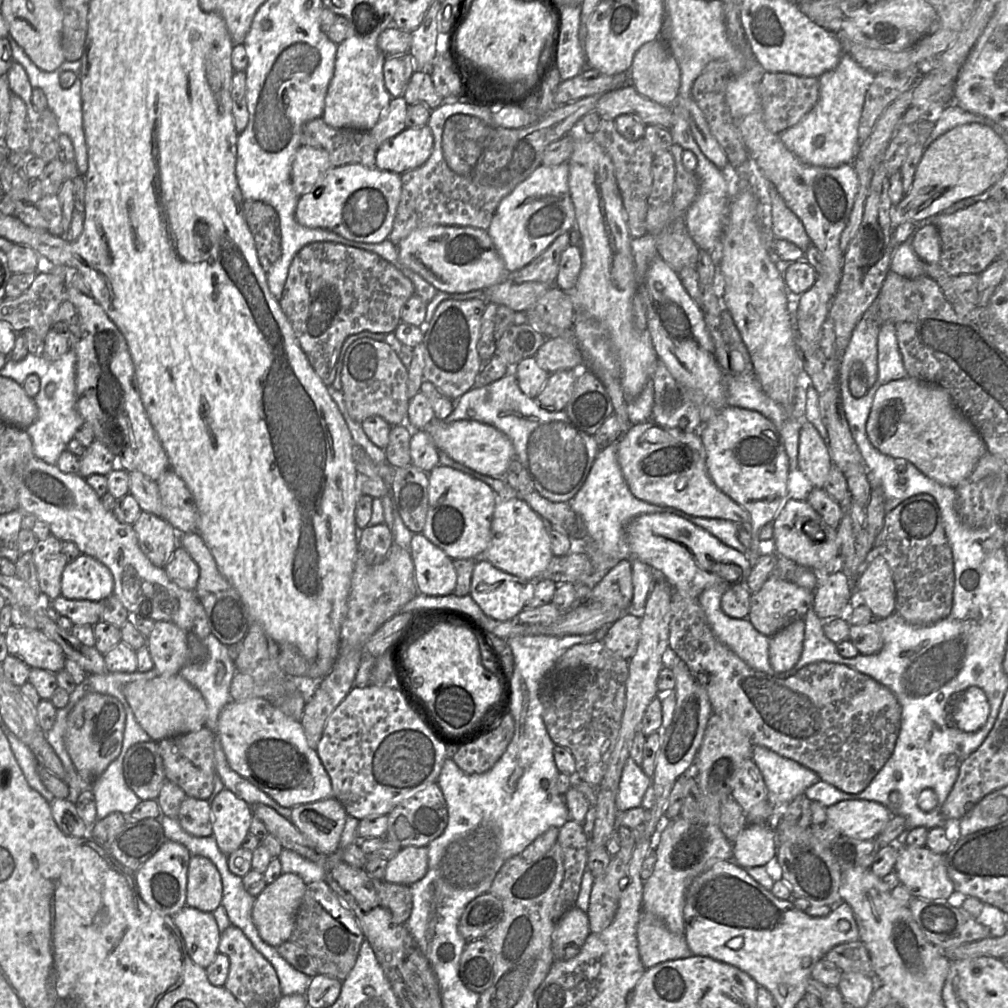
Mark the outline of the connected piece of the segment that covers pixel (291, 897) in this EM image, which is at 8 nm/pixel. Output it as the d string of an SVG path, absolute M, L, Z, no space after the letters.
M281 874L255 898L252 909L252 920L261 939L272 947L278 947L290 940L298 908L302 902L306 884L296 874Z

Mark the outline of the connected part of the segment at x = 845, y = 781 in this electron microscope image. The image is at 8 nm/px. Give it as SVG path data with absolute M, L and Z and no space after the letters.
M671 586L668 647L685 662L705 688L714 714L729 718L754 746L764 746L815 772L847 793L860 793L891 757L898 739L902 709L891 690L868 675L843 664L816 662L787 678L771 676L750 667L713 634L698 598L682 596Z

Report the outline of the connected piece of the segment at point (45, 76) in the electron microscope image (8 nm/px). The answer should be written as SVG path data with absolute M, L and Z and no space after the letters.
M8 35L7 39L11 45L14 61L23 66L32 87L40 88L45 93L48 102L48 108L54 113L57 119L60 133L66 134L73 143L75 162L77 164L79 174L85 175L88 170L88 150L83 127L81 78L76 78L74 84L70 88L64 89L60 84L60 76L62 74L60 73L60 66L52 72L41 70L34 64L34 62L29 58L29 56L13 37Z

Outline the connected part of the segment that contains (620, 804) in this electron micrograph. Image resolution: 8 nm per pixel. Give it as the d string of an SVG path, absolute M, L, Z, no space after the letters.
M631 757L626 760L620 777L615 806L619 813L640 807L652 779L648 777Z

